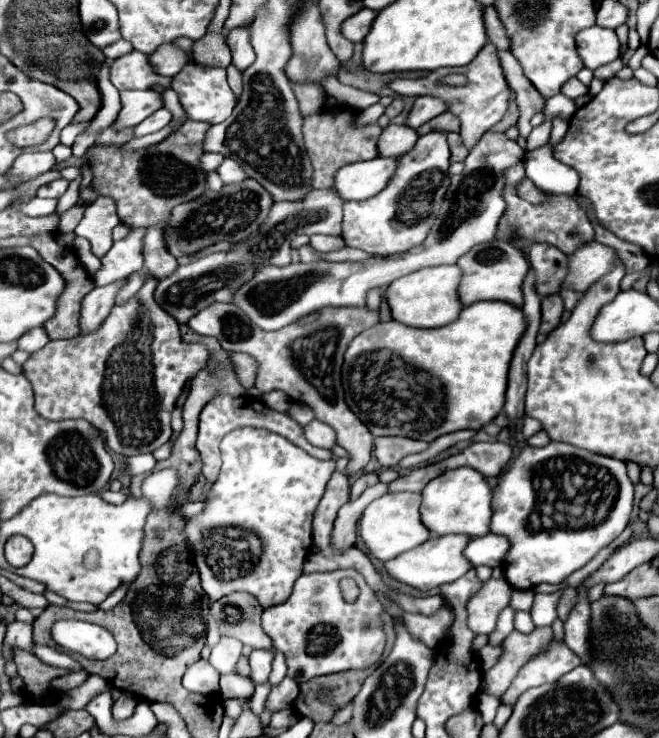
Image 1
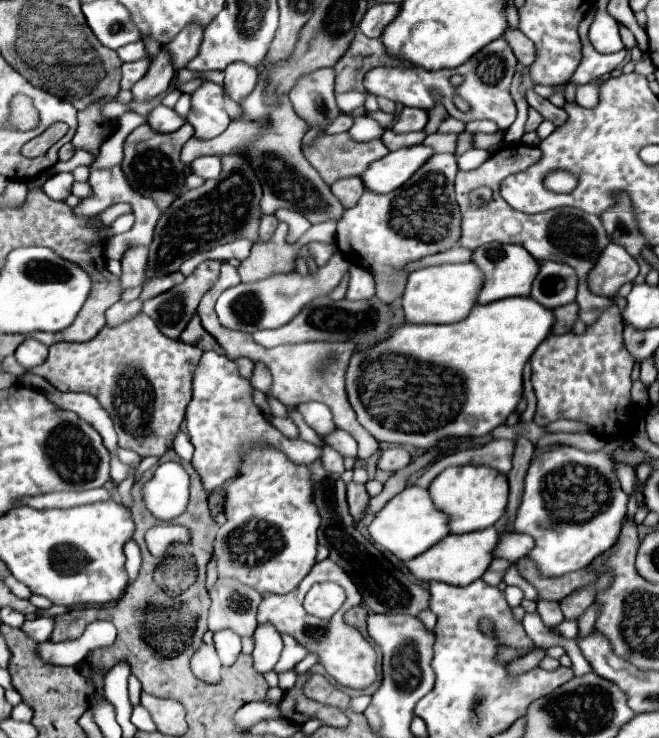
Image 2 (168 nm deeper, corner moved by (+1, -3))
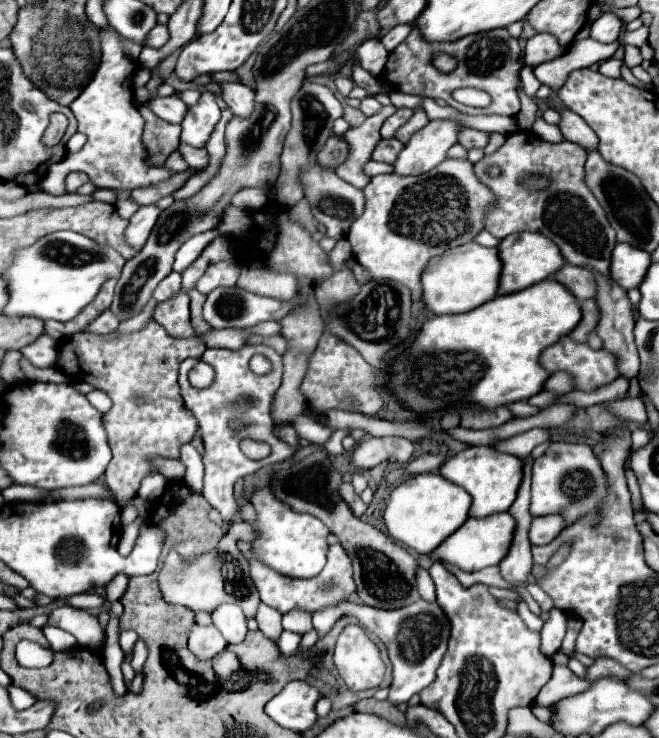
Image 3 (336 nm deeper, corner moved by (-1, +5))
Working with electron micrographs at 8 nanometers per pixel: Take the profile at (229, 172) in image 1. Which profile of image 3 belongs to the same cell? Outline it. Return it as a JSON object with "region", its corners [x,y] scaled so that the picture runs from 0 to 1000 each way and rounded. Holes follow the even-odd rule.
{"region":[[[275,195],[272,206],[278,209],[278,217],[293,230],[308,230],[317,222],[317,209],[314,209],[311,201],[296,201],[296,198],[287,198],[287,195]]]}

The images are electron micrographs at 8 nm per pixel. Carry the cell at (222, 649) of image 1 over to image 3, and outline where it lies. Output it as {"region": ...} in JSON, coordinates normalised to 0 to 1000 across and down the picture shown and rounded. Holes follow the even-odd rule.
{"region":[[[335,818],[320,832],[320,837],[347,873],[369,870],[369,864],[375,859],[375,846],[372,846],[372,835],[369,835],[366,824],[360,824],[357,818]]]}

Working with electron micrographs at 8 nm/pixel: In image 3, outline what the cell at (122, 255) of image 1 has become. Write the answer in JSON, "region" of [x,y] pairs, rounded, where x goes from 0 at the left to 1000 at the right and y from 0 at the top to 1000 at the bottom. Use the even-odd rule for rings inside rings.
{"region":[[[175,41],[153,43],[156,79],[141,108],[126,119],[120,133],[105,144],[120,165],[120,179],[132,184],[132,195],[114,206],[102,209],[96,220],[74,228],[71,241],[62,247],[62,255],[74,263],[99,263],[99,238],[111,230],[129,233],[147,255],[175,255],[175,257],[202,257],[214,252],[232,252],[253,244],[263,233],[226,225],[217,220],[220,201],[214,198],[217,160],[202,141],[202,117],[199,106],[208,98],[208,87],[187,73],[187,65],[178,54]]]}

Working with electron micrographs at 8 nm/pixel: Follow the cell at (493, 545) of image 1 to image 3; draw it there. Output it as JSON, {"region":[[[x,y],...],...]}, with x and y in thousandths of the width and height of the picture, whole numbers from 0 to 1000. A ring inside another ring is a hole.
{"region":[[[818,699],[809,702],[803,715],[806,737],[833,737],[854,715],[851,699]]]}

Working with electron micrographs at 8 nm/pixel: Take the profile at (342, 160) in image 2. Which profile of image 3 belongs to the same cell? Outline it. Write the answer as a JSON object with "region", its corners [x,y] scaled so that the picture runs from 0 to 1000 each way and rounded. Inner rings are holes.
{"region":[[[578,187],[575,195],[569,198],[563,214],[572,217],[572,220],[590,220],[590,222],[593,222],[593,220],[599,217],[599,211],[602,211],[602,206],[605,206],[608,201],[612,201],[612,195],[608,195],[605,190],[599,190],[599,187],[584,190],[584,187]]]}

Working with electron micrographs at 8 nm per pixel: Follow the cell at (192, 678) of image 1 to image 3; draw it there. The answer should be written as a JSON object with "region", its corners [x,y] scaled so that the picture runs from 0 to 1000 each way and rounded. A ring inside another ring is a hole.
{"region":[[[296,846],[287,859],[287,881],[302,892],[302,894],[320,894],[332,883],[338,883],[344,875],[341,864],[326,848],[302,848]]]}

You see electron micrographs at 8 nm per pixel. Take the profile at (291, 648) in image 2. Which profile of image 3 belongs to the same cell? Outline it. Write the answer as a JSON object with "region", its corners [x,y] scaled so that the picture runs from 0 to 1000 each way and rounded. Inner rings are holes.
{"region":[[[436,829],[436,832],[429,832],[429,851],[460,862],[475,854],[475,846],[472,846],[472,837],[466,829]]]}

